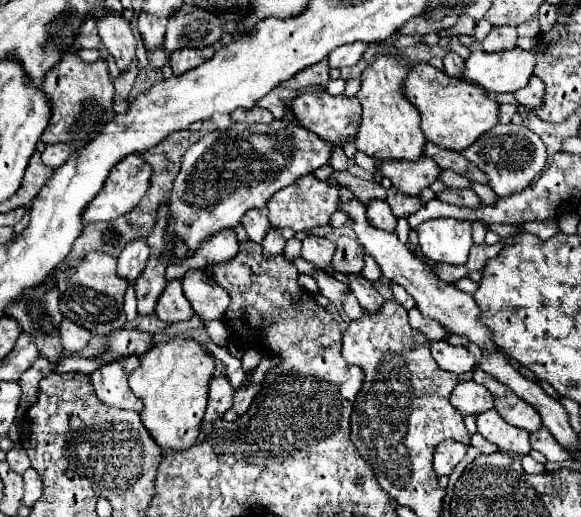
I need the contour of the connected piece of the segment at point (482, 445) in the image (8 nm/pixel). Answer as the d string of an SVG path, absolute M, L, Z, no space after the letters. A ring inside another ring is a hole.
M480 433L472 435L472 439L470 439L470 445L472 445L472 447L476 447L480 453L494 453L494 451L498 451L498 447L496 447L494 443L486 441L486 439L484 439Z

